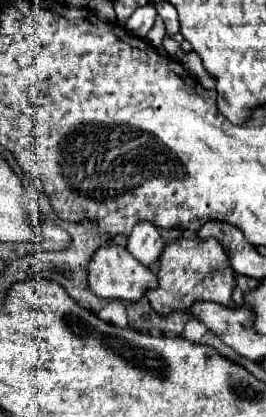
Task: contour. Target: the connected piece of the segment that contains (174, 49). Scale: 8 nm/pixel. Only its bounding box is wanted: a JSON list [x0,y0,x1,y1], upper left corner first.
[162,37,186,61]

